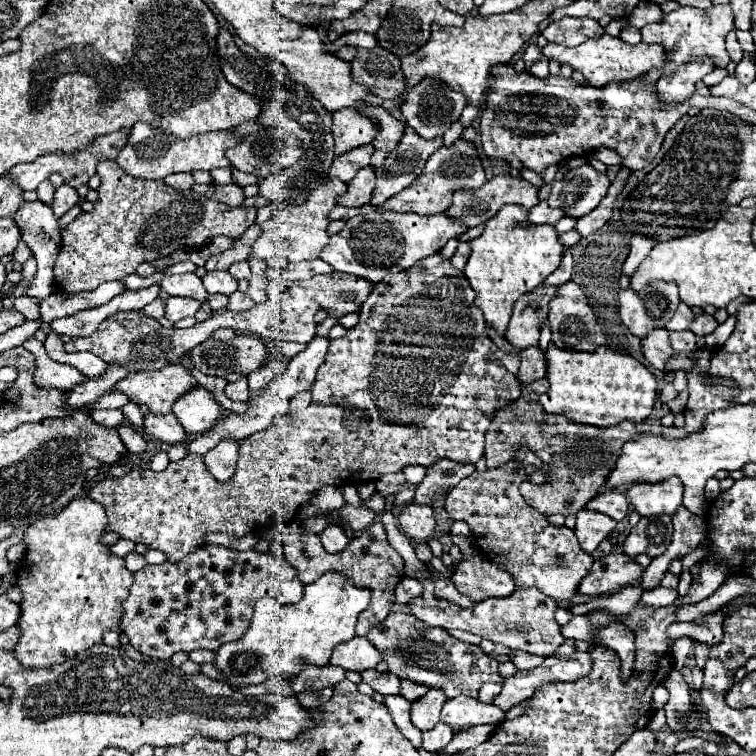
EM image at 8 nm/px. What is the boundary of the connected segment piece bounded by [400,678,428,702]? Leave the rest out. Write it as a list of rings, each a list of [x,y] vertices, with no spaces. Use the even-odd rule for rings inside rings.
[[[402,678],[402,694],[400,694],[400,696],[404,696],[406,700],[414,702],[414,700],[418,700],[420,696],[424,696],[426,690],[428,690],[428,688],[424,688],[422,684],[414,684],[414,682]]]

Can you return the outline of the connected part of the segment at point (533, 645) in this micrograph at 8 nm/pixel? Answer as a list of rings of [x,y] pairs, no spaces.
[[[422,578],[420,584],[424,588],[422,594],[418,598],[414,598],[408,606],[410,606],[410,612],[418,620],[426,622],[428,626],[466,630],[480,638],[500,642],[508,648],[544,656],[544,658],[554,654],[558,650],[558,646],[564,642],[564,638],[560,634],[560,626],[554,620],[554,612],[558,608],[556,602],[552,598],[544,596],[542,592],[538,592],[536,588],[520,588],[520,590],[514,590],[514,594],[508,598],[488,598],[484,602],[478,602],[474,608],[462,608],[444,598],[438,598],[434,594],[432,578]]]

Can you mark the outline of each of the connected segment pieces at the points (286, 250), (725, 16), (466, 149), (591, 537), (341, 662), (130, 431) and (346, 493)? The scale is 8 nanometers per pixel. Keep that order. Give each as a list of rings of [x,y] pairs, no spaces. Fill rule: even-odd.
[[[326,176],[320,179],[320,182],[306,198],[304,204],[292,204],[286,206],[284,210],[276,210],[272,212],[270,220],[262,224],[262,236],[260,240],[252,246],[252,256],[258,256],[262,260],[268,260],[276,254],[286,256],[290,262],[302,262],[302,260],[314,260],[320,256],[320,250],[326,246],[328,242],[328,218],[326,214],[330,212],[332,206],[337,205],[338,196],[334,194],[334,190],[326,185],[347,185],[346,183],[338,180],[337,178]]]
[[[730,4],[710,6],[708,10],[680,6],[678,10],[666,14],[666,16],[674,16],[674,24],[664,20],[664,22],[656,22],[656,24],[644,26],[640,32],[650,32],[648,42],[650,44],[662,44],[666,48],[666,52],[670,54],[670,62],[666,66],[668,70],[674,70],[676,66],[682,66],[690,58],[704,58],[704,56],[712,58],[716,66],[726,66],[730,62],[728,52],[724,48],[726,34],[734,28],[734,16],[732,16]]]
[[[456,140],[452,146],[442,146],[436,150],[428,162],[422,174],[400,194],[394,198],[388,198],[382,206],[370,206],[374,210],[394,210],[394,212],[416,212],[416,214],[438,214],[446,212],[452,206],[452,194],[458,190],[474,190],[480,188],[486,182],[482,162],[476,154],[476,148],[472,142]]]
[[[582,508],[578,514],[576,514],[576,538],[582,546],[584,552],[592,554],[598,544],[608,538],[608,534],[614,530],[616,526],[616,520],[610,520],[608,516],[602,516],[598,512],[592,512],[592,510],[586,510]]]
[[[354,636],[350,642],[342,642],[342,646],[334,650],[330,664],[340,666],[344,670],[362,672],[362,670],[374,668],[380,660],[382,660],[382,654],[378,654],[378,650],[366,638]]]
[[[118,426],[118,432],[120,432],[120,438],[124,442],[124,446],[128,448],[130,454],[144,454],[146,452],[146,442],[144,438],[132,428],[132,426]]]
[[[352,484],[344,486],[344,488],[342,488],[342,496],[344,496],[346,504],[352,504],[352,506],[362,506],[362,500],[360,500],[360,496],[358,496],[356,486],[352,486]]]

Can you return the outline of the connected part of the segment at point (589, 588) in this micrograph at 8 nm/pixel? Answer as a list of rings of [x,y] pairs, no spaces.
[[[608,554],[594,562],[590,574],[578,586],[578,594],[600,596],[618,592],[622,586],[640,580],[642,572],[644,568],[634,564],[632,558],[626,558],[626,554]]]

